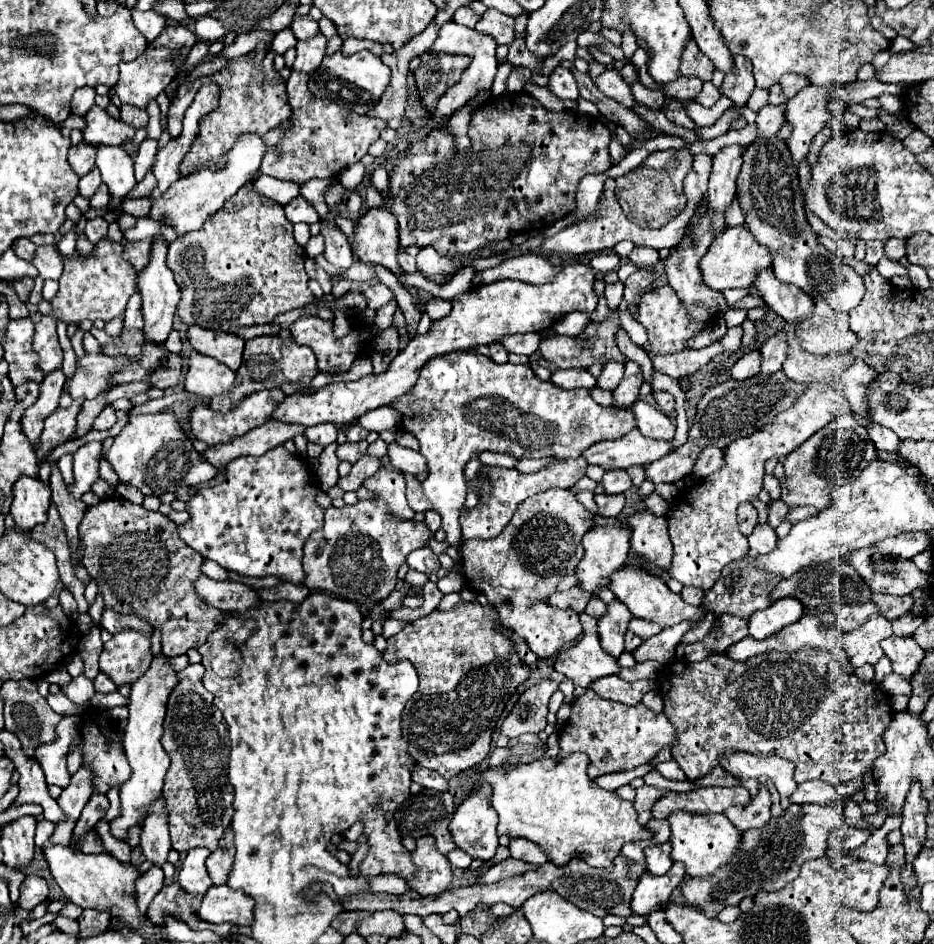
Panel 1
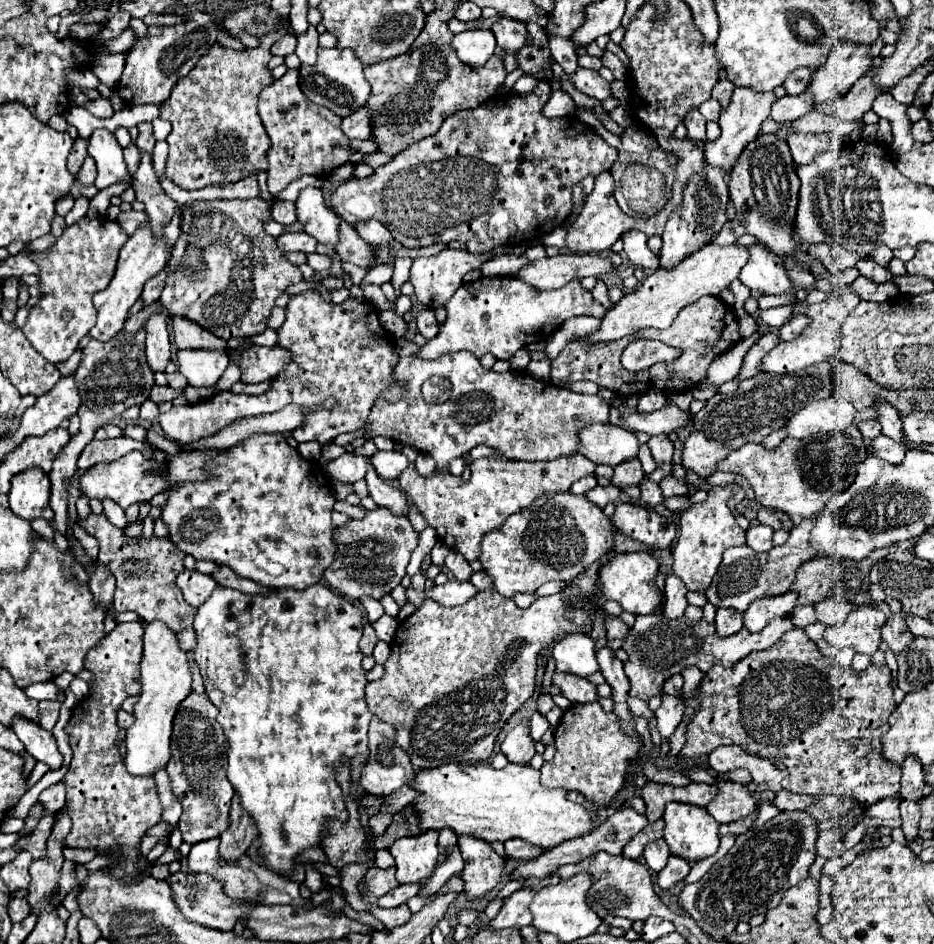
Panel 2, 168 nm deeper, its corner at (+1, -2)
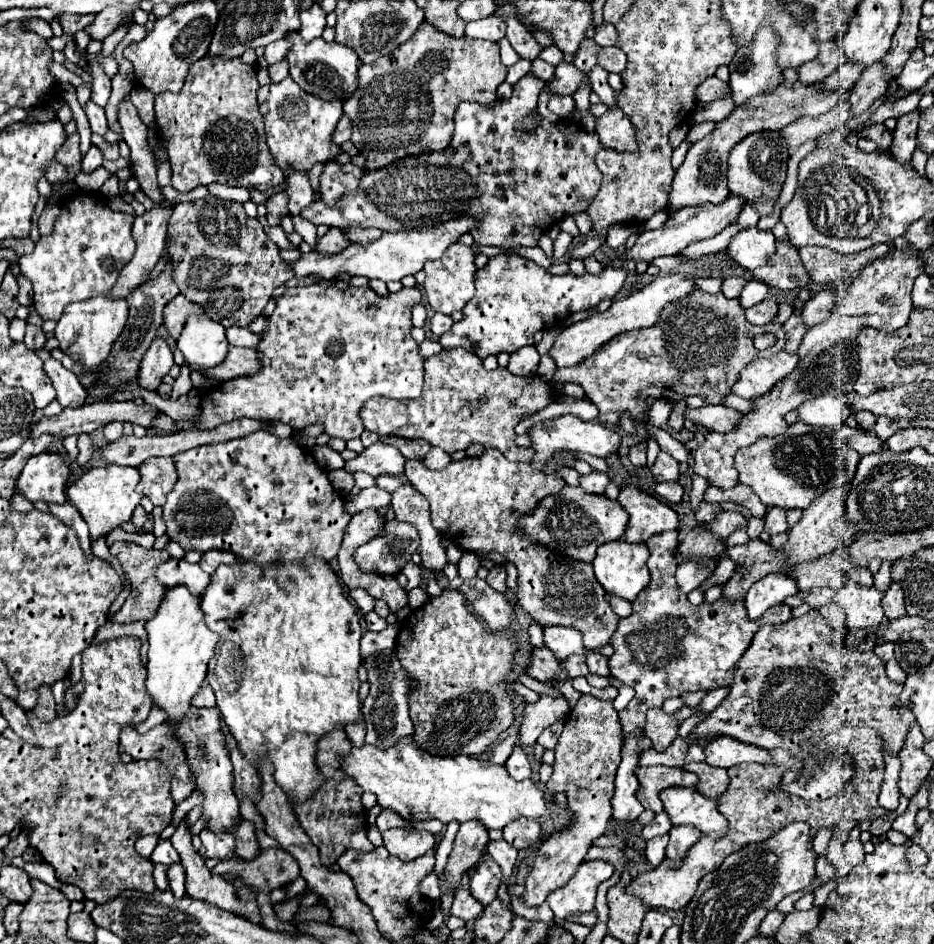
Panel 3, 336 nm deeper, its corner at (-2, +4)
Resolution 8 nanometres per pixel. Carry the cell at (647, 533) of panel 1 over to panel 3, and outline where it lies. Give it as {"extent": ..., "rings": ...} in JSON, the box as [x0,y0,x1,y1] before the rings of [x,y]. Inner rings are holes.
{"extent":[619,488,679,542],"rings":[[[621,488],[619,504],[627,510],[629,522],[623,540],[625,542],[647,542],[651,536],[661,534],[665,530],[677,530],[679,518],[675,510],[659,502],[637,488]]]}

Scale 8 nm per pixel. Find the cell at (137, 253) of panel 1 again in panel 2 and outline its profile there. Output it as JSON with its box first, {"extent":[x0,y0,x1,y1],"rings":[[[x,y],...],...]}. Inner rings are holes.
{"extent":[90,204,184,342],"rings":[[[178,204],[172,222],[166,226],[166,232],[164,232],[166,240],[154,242],[154,236],[150,232],[150,222],[148,222],[146,226],[138,228],[138,232],[134,236],[130,236],[130,240],[122,246],[118,266],[116,266],[116,274],[114,274],[112,282],[102,292],[94,294],[94,308],[98,312],[98,320],[96,320],[96,326],[90,330],[92,338],[96,338],[100,342],[108,342],[110,338],[114,338],[124,328],[124,322],[128,320],[128,310],[140,298],[144,282],[150,280],[154,274],[158,274],[164,268],[164,264],[170,260],[172,246],[180,234],[180,210],[182,208],[184,206]]]}

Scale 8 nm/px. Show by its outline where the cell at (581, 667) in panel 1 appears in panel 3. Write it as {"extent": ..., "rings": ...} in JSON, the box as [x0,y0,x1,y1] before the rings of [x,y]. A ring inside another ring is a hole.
{"extent":[543,626,587,658],"rings":[[[547,626],[543,628],[545,634],[545,646],[559,658],[569,658],[573,654],[587,654],[587,648],[583,644],[581,632],[573,628],[563,628],[563,626]]]}

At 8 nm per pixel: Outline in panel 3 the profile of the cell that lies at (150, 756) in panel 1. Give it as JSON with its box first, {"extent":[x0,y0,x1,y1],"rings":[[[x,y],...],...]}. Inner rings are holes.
{"extent":[145,586,219,728],"rings":[[[185,586],[167,590],[155,618],[145,622],[145,630],[149,636],[145,688],[153,698],[153,704],[165,712],[167,718],[163,724],[175,728],[175,724],[191,708],[191,700],[203,688],[207,662],[213,656],[213,648],[219,636],[207,628],[207,624],[203,622],[199,598],[191,596]]]}

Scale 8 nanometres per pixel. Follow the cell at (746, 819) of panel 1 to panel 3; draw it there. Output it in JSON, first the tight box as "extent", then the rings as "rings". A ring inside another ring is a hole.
{"extent":[685,762,729,804],"rings":[[[691,762],[685,766],[685,770],[695,772],[699,776],[699,792],[711,800],[715,800],[719,804],[721,794],[727,790],[729,786],[729,778],[727,778],[727,770],[725,768],[715,768],[709,766],[707,762]]]}

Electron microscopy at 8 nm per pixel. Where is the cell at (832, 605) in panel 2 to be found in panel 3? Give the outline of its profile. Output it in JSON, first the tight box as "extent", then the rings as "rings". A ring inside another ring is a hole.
{"extent":[805,588,835,610],"rings":[[[813,588],[813,590],[809,590],[809,596],[805,598],[805,602],[817,610],[821,606],[831,604],[833,598],[835,598],[835,592],[831,588]]]}

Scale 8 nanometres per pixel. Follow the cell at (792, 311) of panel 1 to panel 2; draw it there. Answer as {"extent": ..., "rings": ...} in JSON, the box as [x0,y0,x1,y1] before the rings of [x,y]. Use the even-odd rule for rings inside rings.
{"extent":[740,244,792,296],"rings":[[[762,244],[748,246],[750,258],[740,272],[740,282],[744,282],[750,290],[762,290],[766,294],[788,294],[792,296],[792,284],[786,276],[782,258],[764,248]]]}

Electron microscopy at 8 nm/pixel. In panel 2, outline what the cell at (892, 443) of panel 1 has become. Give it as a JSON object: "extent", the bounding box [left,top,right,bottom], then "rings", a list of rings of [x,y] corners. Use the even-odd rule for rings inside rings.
{"extent":[858,420,880,438],"rings":[[[866,420],[866,422],[860,422],[858,424],[858,430],[862,432],[864,438],[876,438],[880,434],[880,424],[876,420]]]}

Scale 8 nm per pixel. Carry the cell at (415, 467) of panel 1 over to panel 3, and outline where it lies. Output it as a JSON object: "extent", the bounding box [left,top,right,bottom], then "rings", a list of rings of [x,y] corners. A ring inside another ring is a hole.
{"extent":[345,442,405,476],"rings":[[[375,442],[373,446],[365,448],[355,460],[345,462],[345,470],[367,472],[371,476],[381,476],[381,474],[399,476],[403,474],[403,464],[405,464],[405,458],[397,448],[383,442]]]}

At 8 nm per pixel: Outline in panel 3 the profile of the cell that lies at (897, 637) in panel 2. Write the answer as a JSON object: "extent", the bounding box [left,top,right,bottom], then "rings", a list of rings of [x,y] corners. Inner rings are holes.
{"extent":[883,582,907,620],"rings":[[[897,582],[891,584],[891,588],[885,592],[883,598],[883,612],[887,616],[887,620],[897,620],[907,616],[905,614],[905,602],[903,602],[903,590]]]}

